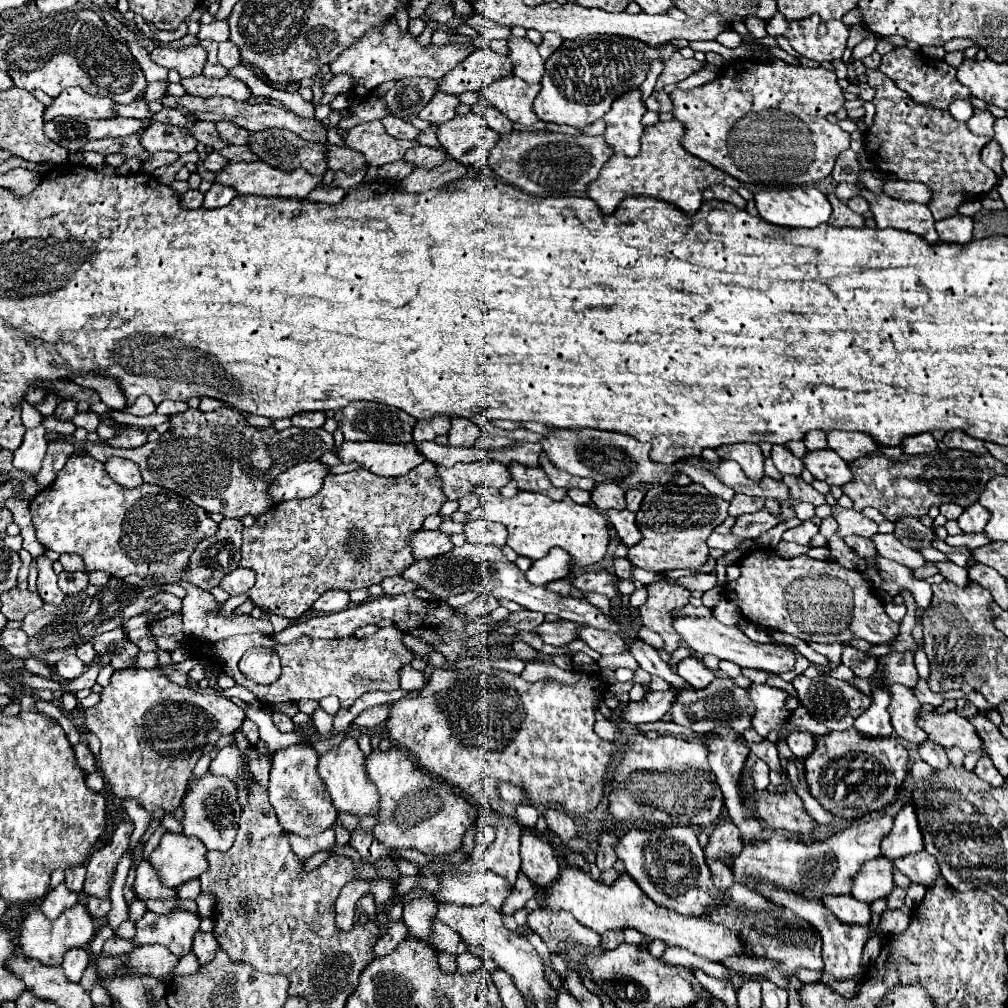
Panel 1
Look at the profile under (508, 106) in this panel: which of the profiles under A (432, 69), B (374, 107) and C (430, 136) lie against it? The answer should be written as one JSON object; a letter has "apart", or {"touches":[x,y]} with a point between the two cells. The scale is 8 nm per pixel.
{"A":"apart","B":"apart","C":"apart"}

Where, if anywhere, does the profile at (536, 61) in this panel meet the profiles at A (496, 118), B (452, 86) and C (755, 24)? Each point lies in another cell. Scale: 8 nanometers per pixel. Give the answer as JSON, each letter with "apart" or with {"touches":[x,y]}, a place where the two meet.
{"A":"apart","B":{"touches":[512,63]},"C":"apart"}

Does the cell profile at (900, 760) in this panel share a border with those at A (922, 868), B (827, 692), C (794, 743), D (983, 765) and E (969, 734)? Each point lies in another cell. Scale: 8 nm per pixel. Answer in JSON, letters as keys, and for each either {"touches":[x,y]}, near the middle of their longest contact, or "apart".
{"A":"apart","B":{"touches":[842,730]},"C":{"touches":[812,750]},"D":"apart","E":"apart"}

